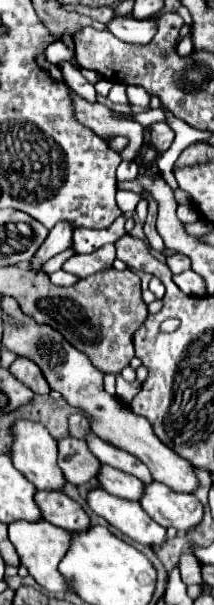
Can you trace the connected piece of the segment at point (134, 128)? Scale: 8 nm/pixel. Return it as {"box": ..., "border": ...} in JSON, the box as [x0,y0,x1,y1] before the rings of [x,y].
{"box":[71,92,145,160],"border":[[[75,92],[71,96],[77,110],[75,116],[81,124],[91,128],[101,138],[119,136],[119,134],[127,136],[129,144],[121,152],[121,156],[127,160],[137,160],[139,150],[143,146],[143,132],[145,132],[145,128],[139,122],[135,122],[131,116],[117,116],[117,112],[113,112],[103,104],[89,104],[83,98],[79,98]]]}

